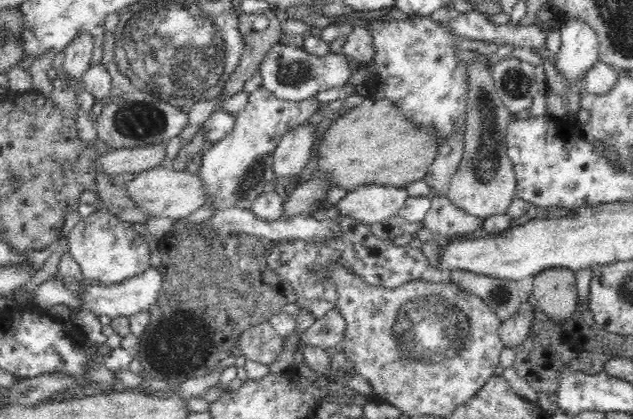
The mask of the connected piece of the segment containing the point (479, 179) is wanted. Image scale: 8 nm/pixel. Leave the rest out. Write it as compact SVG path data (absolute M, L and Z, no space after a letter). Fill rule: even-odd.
M480 61L471 63L464 151L447 193L456 207L470 215L486 218L507 213L516 189L515 171L512 162L508 160L506 144L504 144L504 131L506 131L510 111L504 106L496 91L491 72L492 68Z

